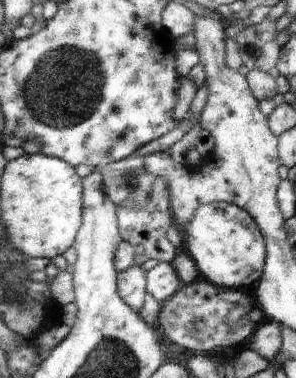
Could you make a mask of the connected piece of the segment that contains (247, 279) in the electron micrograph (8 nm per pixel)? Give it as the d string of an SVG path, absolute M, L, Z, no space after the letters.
M213 201L209 204L201 204L200 207L196 207L196 215L184 231L186 249L195 261L201 278L216 284L219 288L253 291L253 282L257 282L261 272L264 272L263 264L266 263L265 256L268 256L268 248L265 248L266 237L250 212L245 212L245 209L226 202Z

